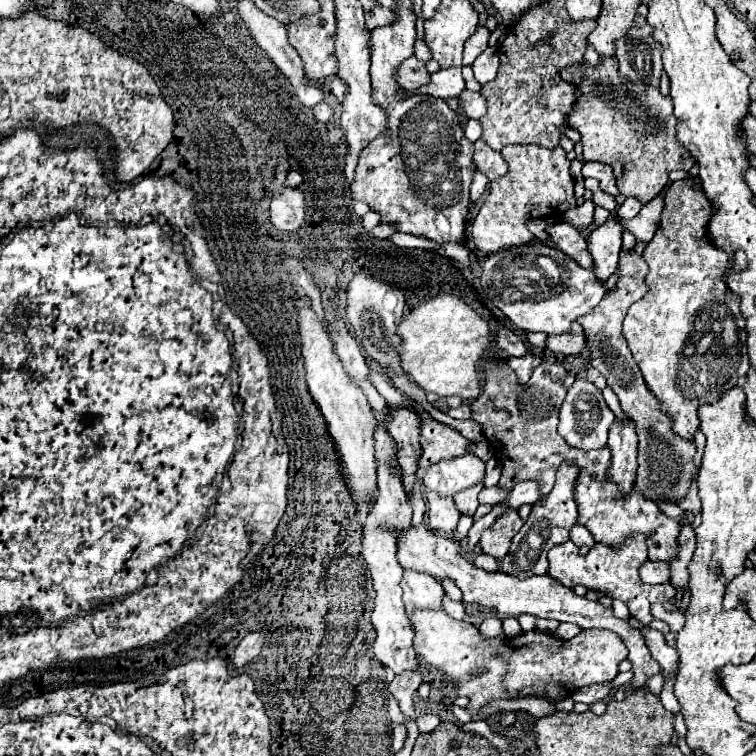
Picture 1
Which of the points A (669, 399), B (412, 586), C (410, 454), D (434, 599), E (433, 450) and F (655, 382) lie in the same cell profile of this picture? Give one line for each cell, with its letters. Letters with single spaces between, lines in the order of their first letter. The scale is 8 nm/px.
A F
B D
C
E

